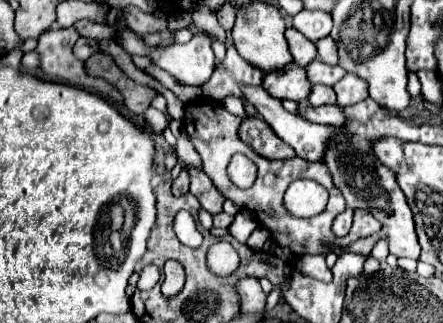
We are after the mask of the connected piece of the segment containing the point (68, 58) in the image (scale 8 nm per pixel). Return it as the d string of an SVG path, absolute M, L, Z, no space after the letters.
M68 27L68 29L50 29L46 31L42 37L40 37L40 45L34 49L38 55L40 55L40 69L50 75L52 79L60 81L60 83L68 83L68 85L74 85L74 87L80 87L80 89L86 89L90 93L100 93L104 99L112 101L114 105L122 105L124 97L120 95L120 91L116 91L106 79L100 79L100 77L88 77L86 73L86 67L82 61L78 61L72 53L72 47L78 39L78 31L74 27Z

